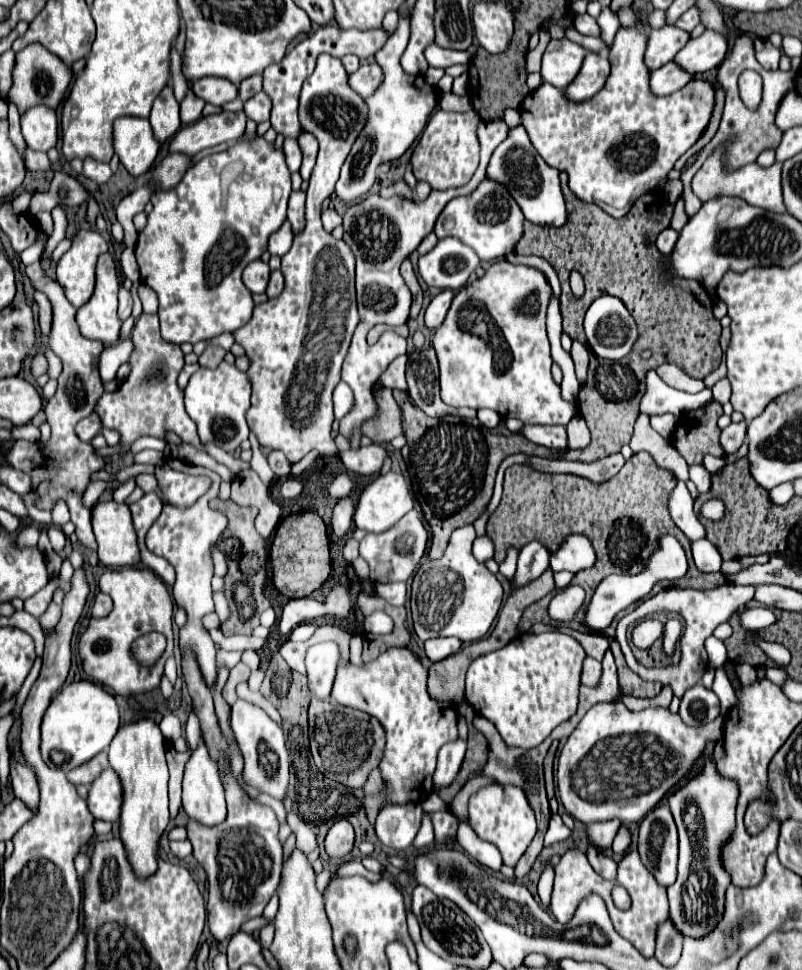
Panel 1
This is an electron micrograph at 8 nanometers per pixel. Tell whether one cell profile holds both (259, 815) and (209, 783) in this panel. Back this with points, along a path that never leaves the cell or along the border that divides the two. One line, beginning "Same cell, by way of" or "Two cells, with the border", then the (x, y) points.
Two cells, with the border (190, 819), (198, 820), (201, 824), (205, 824), (208, 827), (216, 827), (217, 824), (222, 824), (227, 817), (226, 798), (218, 773), (218, 761)

